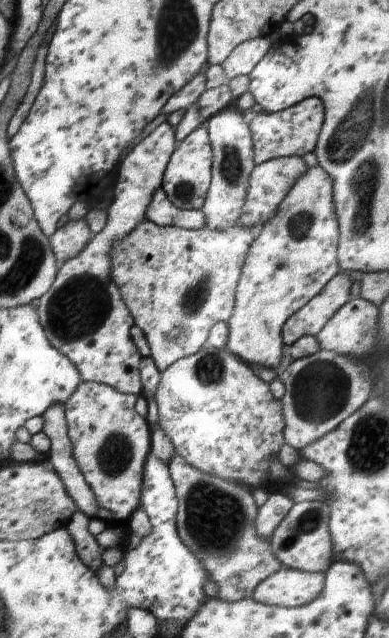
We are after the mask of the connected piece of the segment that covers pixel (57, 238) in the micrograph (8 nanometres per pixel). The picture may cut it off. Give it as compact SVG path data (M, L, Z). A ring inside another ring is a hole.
M85 219L66 221L62 224L61 229L50 237L52 250L60 265L76 258L91 241L92 236Z

